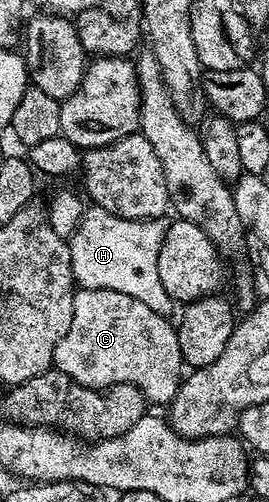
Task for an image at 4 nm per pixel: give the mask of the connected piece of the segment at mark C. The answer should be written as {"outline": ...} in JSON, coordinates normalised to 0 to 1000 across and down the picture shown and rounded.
{"outline":[[[294,574],[279,584],[271,641],[257,649],[257,665],[242,665],[227,681],[212,681],[201,731],[257,745],[271,761],[320,773],[379,777],[416,773],[428,765],[502,769],[509,777],[524,777],[524,785],[561,809],[632,807],[688,749],[665,663],[654,647],[625,631],[584,625],[584,618],[554,618],[539,602],[509,602],[509,594],[480,594],[480,586],[342,574]]]}

